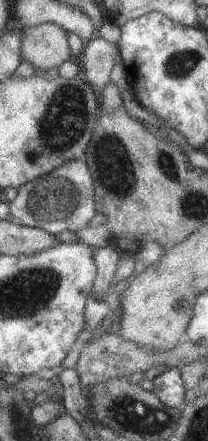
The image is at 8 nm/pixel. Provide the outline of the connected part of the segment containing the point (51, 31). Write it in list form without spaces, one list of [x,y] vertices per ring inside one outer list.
[[[54,23],[22,29],[20,54],[36,71],[56,70],[71,58],[67,32]]]

